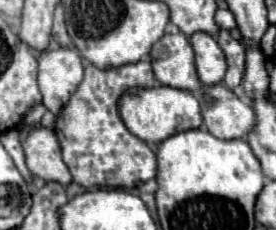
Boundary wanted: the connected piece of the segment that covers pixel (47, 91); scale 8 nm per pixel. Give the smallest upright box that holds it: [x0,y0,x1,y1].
[38,48,82,114]

